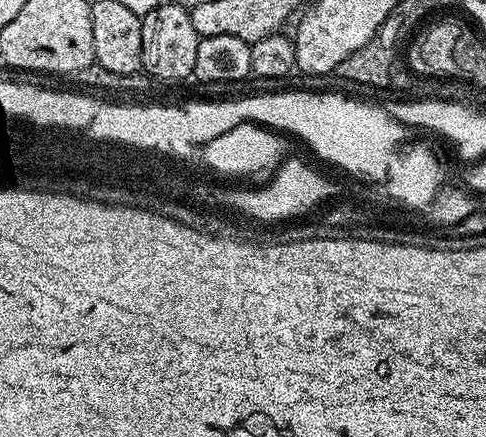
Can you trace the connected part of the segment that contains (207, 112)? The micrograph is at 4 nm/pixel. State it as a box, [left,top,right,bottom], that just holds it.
[181,92,401,176]

